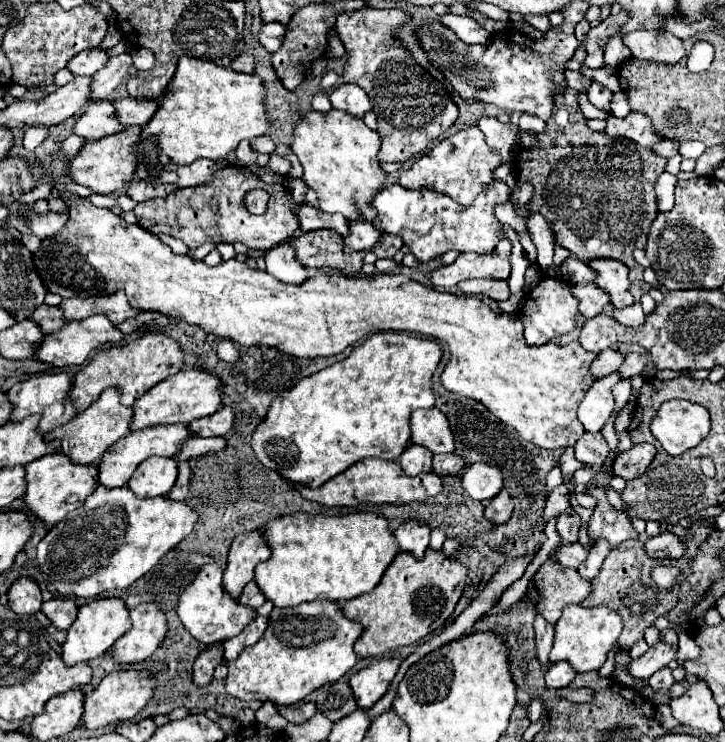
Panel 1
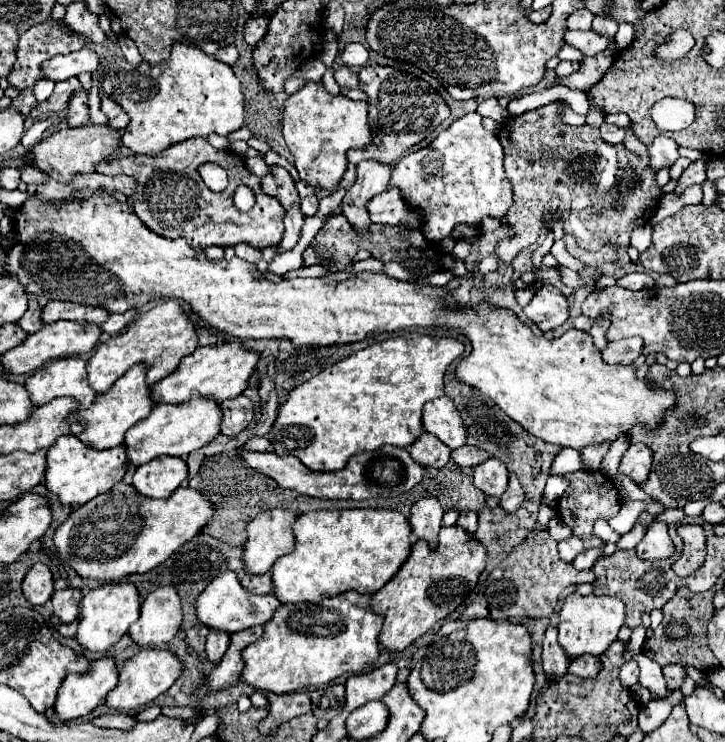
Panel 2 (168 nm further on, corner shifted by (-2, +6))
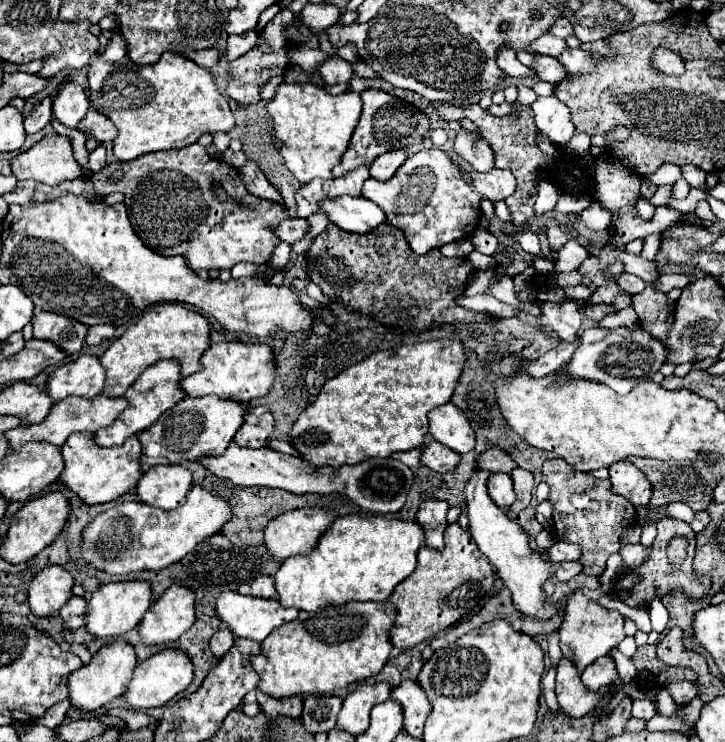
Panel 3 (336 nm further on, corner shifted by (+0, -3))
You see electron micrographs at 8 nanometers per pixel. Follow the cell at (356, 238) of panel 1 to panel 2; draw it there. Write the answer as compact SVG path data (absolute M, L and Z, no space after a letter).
M365 160L357 166L357 182L355 186L345 194L341 208L345 218L357 228L359 234L363 234L371 222L365 204L379 192L383 192L389 186L393 166L383 166L373 160Z

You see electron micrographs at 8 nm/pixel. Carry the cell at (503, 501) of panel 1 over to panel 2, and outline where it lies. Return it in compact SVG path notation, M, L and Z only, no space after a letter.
M511 474L509 486L507 486L507 490L503 492L503 496L501 496L501 508L507 510L507 512L515 512L515 510L521 506L523 500L525 500L525 490L523 490L523 486L519 484L517 474Z

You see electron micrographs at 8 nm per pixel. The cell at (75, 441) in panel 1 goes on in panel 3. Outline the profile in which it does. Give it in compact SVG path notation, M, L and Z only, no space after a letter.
M157 361L155 365L147 367L137 381L127 389L127 393L123 395L127 399L127 407L117 415L117 419L105 427L103 431L95 433L95 443L99 447L113 447L113 445L121 445L127 437L141 433L143 429L151 427L161 413L165 413L167 409L171 409L175 403L179 403L185 395L179 387L181 383L181 371L179 371L179 363L177 361Z

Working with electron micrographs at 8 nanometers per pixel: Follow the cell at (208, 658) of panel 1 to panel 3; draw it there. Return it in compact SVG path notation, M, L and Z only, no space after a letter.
M221 627L221 629L211 637L211 641L209 641L209 651L211 651L217 659L221 659L221 657L231 649L233 641L235 641L235 637L231 635L231 631L227 631L227 627Z

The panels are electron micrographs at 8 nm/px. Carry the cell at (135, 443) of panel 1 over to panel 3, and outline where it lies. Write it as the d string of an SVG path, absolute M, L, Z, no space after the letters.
M215 395L203 399L181 399L169 411L165 411L153 427L147 427L139 433L139 443L142 446L141 465L181 465L203 457L223 455L239 425L243 423L243 411L243 405L231 399L219 399Z

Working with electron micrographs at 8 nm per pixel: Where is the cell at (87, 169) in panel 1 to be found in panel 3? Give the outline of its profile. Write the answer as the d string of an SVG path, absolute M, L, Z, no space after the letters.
M57 133L43 137L29 151L19 153L11 161L11 169L17 179L33 179L51 187L83 175L81 165L73 157L71 139Z

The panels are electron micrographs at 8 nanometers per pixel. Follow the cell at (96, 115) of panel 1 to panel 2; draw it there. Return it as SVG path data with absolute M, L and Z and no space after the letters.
M77 90L73 92L71 100L67 102L67 124L71 128L85 126L89 122L89 106L87 106L87 92Z

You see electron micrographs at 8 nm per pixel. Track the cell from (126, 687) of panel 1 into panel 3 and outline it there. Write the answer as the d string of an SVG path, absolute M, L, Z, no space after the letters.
M165 649L155 655L151 655L145 661L139 661L133 669L133 679L127 685L125 691L125 701L133 709L149 709L149 707L161 707L167 701L171 701L177 693L181 693L193 679L193 665L191 659L183 651L175 649Z

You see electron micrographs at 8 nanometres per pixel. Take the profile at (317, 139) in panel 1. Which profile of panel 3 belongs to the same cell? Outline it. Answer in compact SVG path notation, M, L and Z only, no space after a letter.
M283 83L277 89L277 97L267 103L267 111L273 117L275 137L287 169L301 185L307 185L315 177L333 179L331 169L347 151L353 129L361 117L361 97L355 91L331 95L313 83Z

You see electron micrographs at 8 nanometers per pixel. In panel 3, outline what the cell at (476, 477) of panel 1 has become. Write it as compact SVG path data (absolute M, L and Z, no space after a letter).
M493 473L487 479L487 493L495 501L497 507L503 511L509 511L509 505L515 501L513 493L513 481L507 473Z

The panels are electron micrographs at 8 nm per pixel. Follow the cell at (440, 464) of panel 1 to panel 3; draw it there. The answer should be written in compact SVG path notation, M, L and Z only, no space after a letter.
M489 449L489 451L483 451L475 457L475 467L489 471L489 473L497 473L497 471L511 473L511 469L515 469L517 465L501 449Z

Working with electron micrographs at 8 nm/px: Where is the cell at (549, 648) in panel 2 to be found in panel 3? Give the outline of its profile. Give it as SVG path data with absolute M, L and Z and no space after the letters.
M565 657L559 659L555 691L557 691L559 705L567 715L583 717L587 711L591 711L595 707L595 703L607 693L607 689L609 687L603 687L597 693L587 691L587 687L583 687L583 683L581 683L579 671L573 665L573 661L569 661Z

